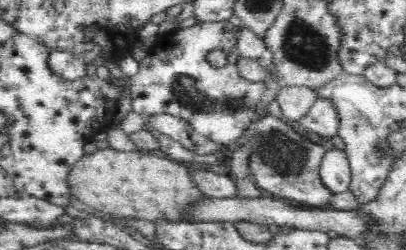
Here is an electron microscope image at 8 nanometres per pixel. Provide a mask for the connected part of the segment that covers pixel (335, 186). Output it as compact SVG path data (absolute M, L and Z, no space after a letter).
M328 149L322 159L320 176L323 183L333 192L349 190L352 170L345 150Z

